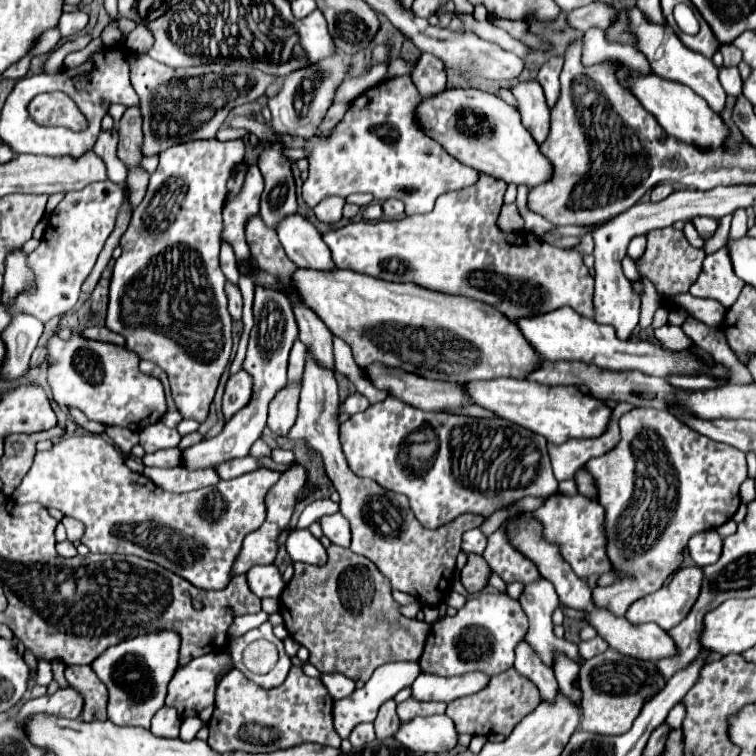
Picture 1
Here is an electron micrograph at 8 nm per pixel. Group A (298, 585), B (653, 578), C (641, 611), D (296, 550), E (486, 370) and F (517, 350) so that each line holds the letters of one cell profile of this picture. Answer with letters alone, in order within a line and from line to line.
A
B
C
D
E F

